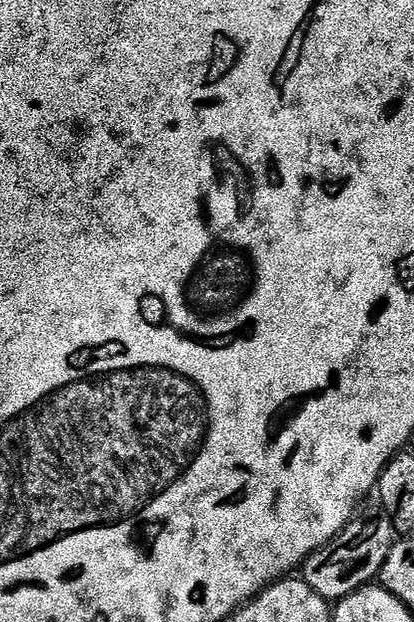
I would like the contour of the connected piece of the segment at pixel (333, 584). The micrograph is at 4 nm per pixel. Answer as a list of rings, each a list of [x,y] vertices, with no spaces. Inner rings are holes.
[[[382,507],[360,511],[333,539],[309,554],[301,565],[301,578],[321,598],[338,602],[359,588],[365,588],[382,573],[391,548],[397,543],[397,533]]]

